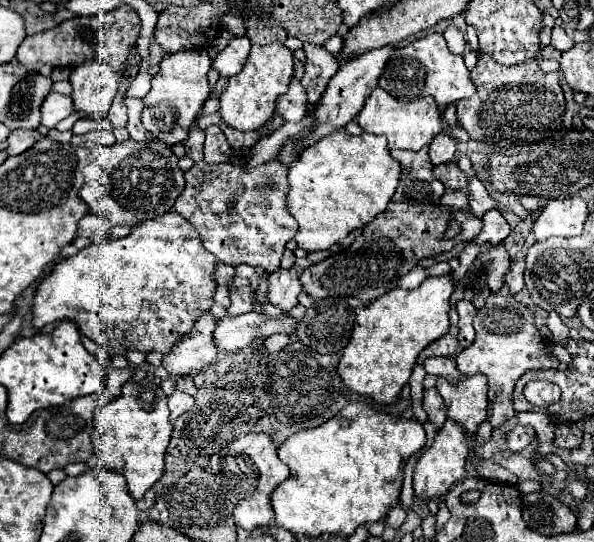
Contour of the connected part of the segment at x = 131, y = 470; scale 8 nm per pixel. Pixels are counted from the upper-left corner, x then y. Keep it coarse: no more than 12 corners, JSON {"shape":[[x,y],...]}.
{"shape":[[129,380],[95,420],[97,468],[131,498],[161,478],[167,396]]}

